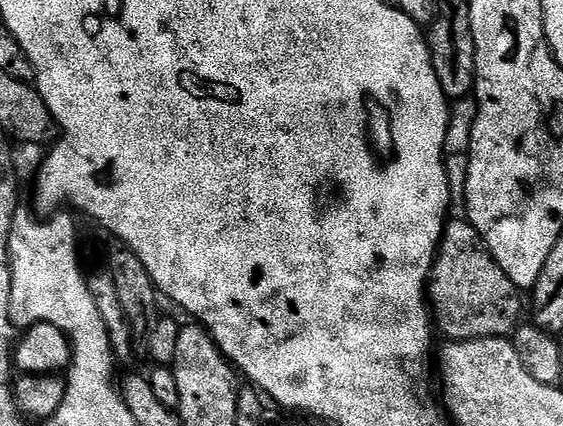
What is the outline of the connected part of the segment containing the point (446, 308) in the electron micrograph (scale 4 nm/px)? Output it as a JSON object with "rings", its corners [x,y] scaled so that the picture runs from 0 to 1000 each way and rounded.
{"rings":[[[799,514],[776,582],[776,608],[762,641],[758,704],[773,754],[773,770],[798,803],[904,793],[927,758],[927,688],[893,643],[886,615],[869,594],[869,580],[831,514]]]}

